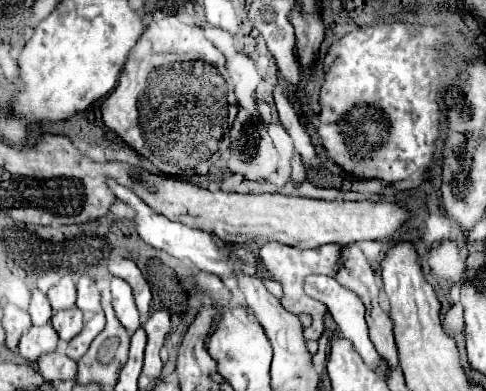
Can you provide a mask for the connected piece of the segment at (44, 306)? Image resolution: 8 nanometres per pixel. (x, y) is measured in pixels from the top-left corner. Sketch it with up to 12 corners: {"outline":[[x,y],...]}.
{"outline":[[33,292],[29,314],[33,324],[47,324],[53,310],[43,292]]}

